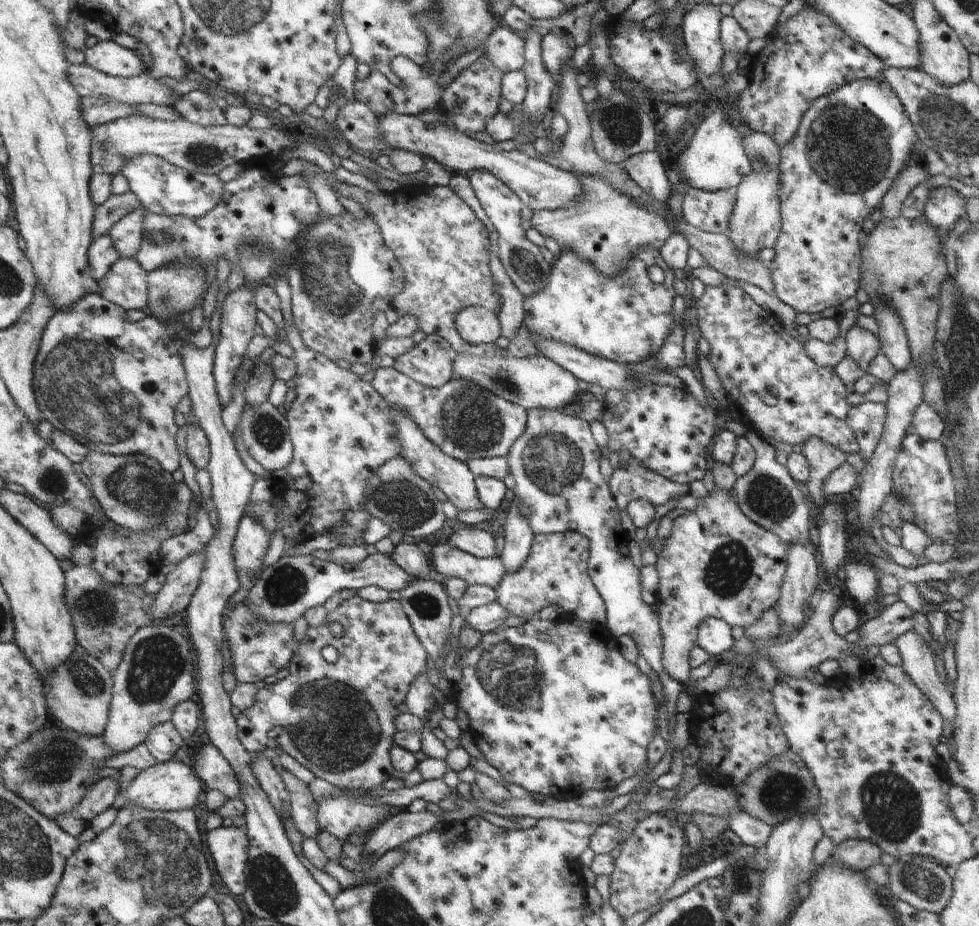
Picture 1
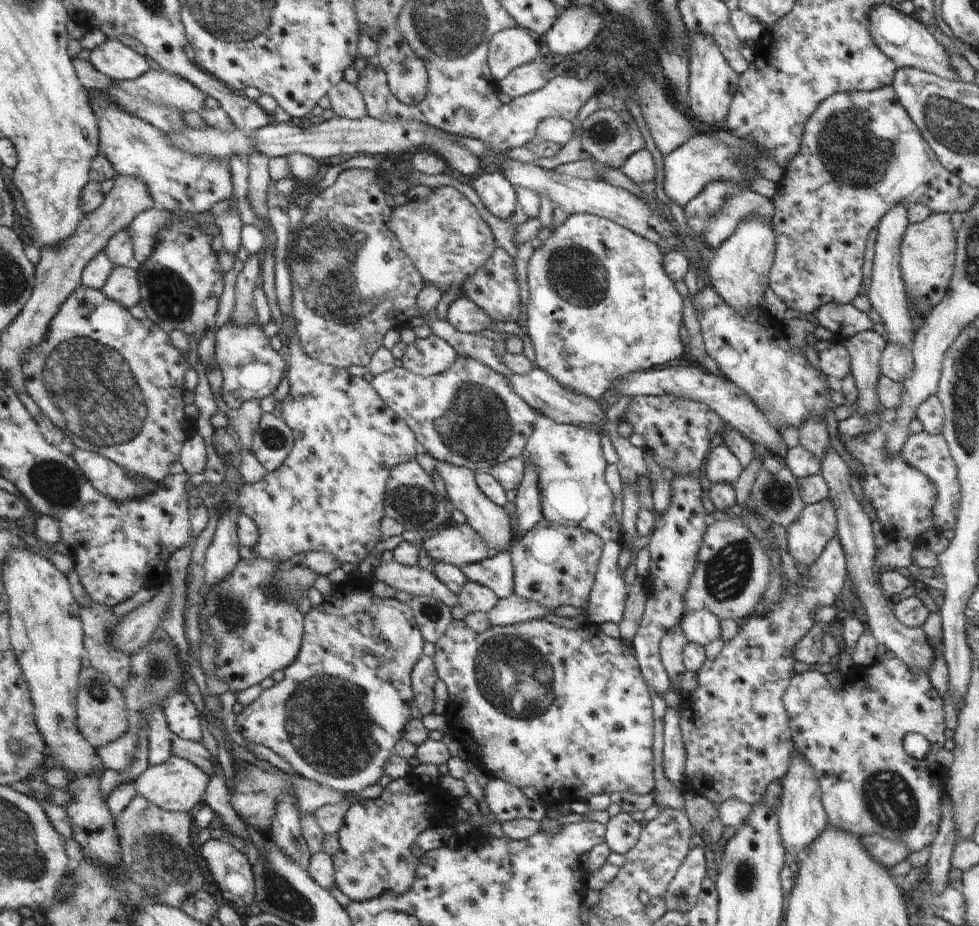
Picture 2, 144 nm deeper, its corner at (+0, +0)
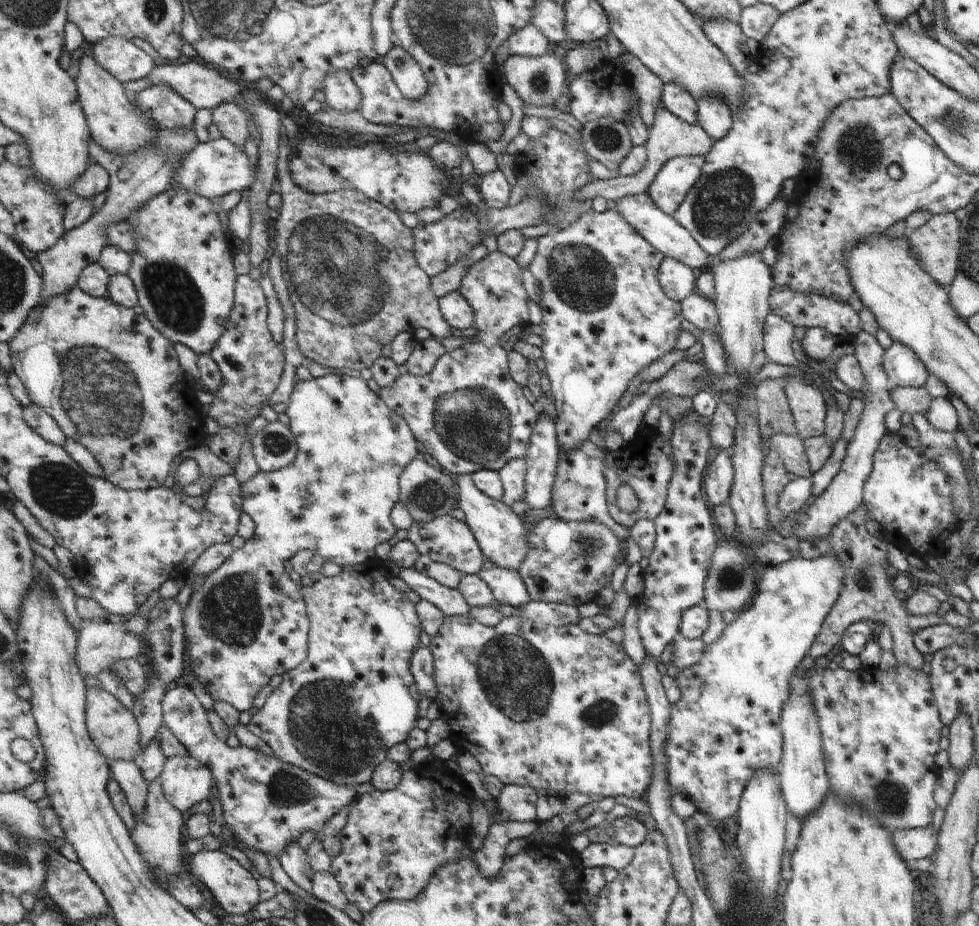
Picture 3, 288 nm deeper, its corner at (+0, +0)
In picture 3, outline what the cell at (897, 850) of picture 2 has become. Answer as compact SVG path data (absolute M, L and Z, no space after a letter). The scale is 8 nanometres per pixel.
M931 826L923 830L895 830L891 832L891 842L897 856L905 864L911 864L913 860L931 858L935 854L937 832L933 832Z

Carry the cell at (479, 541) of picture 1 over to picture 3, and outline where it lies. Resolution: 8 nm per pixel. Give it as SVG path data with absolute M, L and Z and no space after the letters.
M443 516L443 518L437 518L435 522L429 522L429 524L413 524L407 538L417 546L417 550L421 554L429 556L433 562L449 564L457 572L463 572L465 576L477 576L483 570L485 560L487 560L471 526L467 522L453 518L453 516Z

